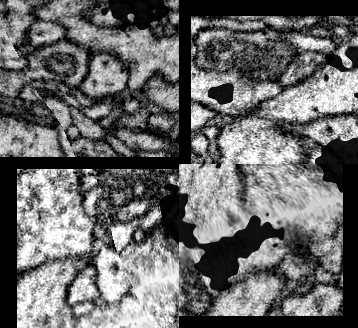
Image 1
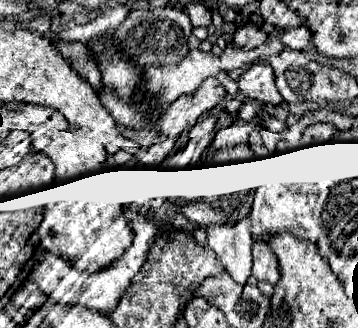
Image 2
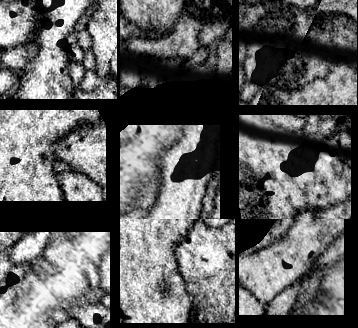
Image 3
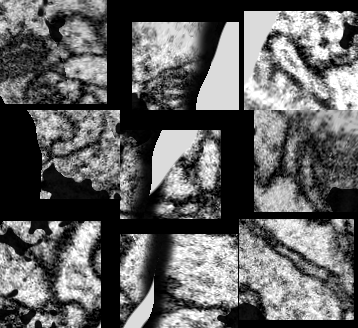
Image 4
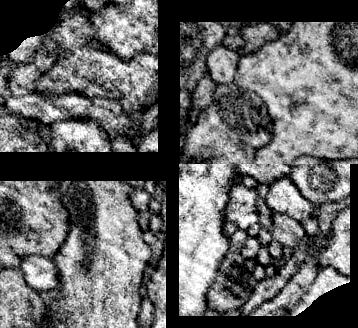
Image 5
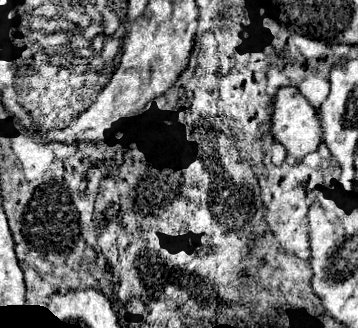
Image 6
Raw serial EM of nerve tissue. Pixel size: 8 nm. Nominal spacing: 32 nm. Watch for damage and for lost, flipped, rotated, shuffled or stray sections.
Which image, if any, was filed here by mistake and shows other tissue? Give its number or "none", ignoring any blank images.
6

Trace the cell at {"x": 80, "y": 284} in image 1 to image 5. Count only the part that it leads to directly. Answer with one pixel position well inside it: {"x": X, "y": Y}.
{"x": 255, "y": 36}

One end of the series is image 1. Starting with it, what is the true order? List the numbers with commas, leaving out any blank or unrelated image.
1, 2, 4, 3, 5

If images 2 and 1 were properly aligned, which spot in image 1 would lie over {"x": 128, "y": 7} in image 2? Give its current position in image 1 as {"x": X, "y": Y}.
{"x": 261, "y": 27}

